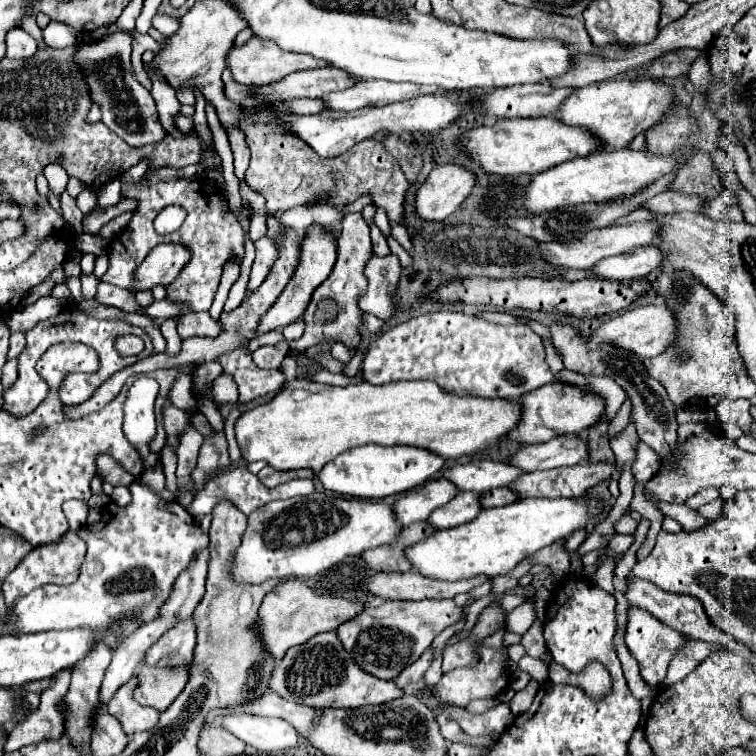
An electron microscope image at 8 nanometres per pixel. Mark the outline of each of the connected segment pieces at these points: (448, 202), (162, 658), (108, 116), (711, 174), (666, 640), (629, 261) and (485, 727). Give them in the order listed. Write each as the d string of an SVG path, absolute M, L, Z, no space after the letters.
M443 164L431 170L427 180L417 188L413 200L415 214L423 222L443 222L453 214L463 198L471 192L475 176L457 164Z
M193 618L183 622L183 626L175 626L169 630L151 652L147 652L145 662L151 666L177 666L179 662L189 662L193 658L195 648L195 624Z
M111 34L107 40L81 46L77 62L85 70L87 84L91 88L91 100L99 102L103 112L103 124L107 124L129 146L141 148L145 144L157 144L167 136L167 130L159 122L153 96L133 78L131 72L131 34Z
M699 150L689 160L687 166L683 166L675 180L671 190L683 190L685 194L699 194L705 200L713 200L723 190L719 172L713 166L713 158L709 152Z
M637 606L629 608L629 618L627 618L627 626L625 626L625 646L637 658L637 662L641 666L641 676L649 686L657 686L663 682L671 658L677 654L677 648L683 644L687 644L685 634L665 626L655 616L647 614L645 610L641 610Z
M645 246L635 248L621 256L611 256L599 260L595 266L589 268L589 272L595 278L607 278L607 280L631 280L631 278L645 278L655 268L659 268L665 262L661 250L657 246Z
M447 704L443 710L449 718L453 718L470 736L491 735L496 743L505 733L505 728L511 726L513 714L507 704L497 704L495 708L487 710L485 714L469 714L465 708Z

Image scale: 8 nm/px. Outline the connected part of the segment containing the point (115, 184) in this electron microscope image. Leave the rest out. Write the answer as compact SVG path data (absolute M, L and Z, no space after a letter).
M119 178L107 182L101 190L99 190L99 198L97 198L97 206L95 210L103 210L103 208L109 208L113 204L117 204L121 200L121 182Z

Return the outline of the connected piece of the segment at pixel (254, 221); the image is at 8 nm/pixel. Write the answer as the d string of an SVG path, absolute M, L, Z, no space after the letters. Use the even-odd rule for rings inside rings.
M257 215L251 218L251 238L253 238L253 242L267 230L265 222L267 222L265 215Z

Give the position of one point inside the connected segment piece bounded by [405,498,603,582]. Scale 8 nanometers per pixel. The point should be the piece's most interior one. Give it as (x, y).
(492, 544)

